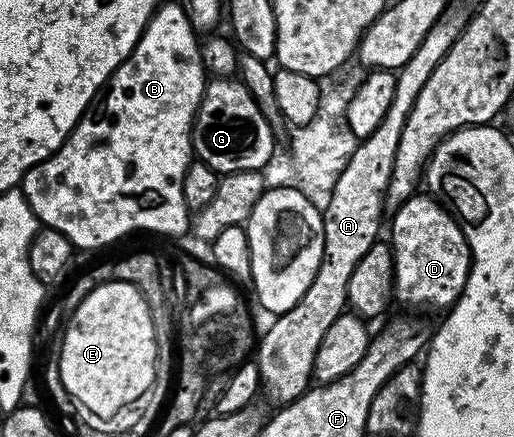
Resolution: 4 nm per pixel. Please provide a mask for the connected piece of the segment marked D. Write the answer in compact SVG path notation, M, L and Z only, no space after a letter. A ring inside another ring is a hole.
M424 192L413 193L401 206L395 207L394 213L396 215L392 218L390 245L392 259L396 261L394 271L395 301L397 303L400 301L404 306L421 306L424 310L430 309L431 306L436 310L442 309L441 311L451 308L459 300L466 284L468 272L472 268L472 255L462 237L461 227L455 221L448 222L449 215Z

